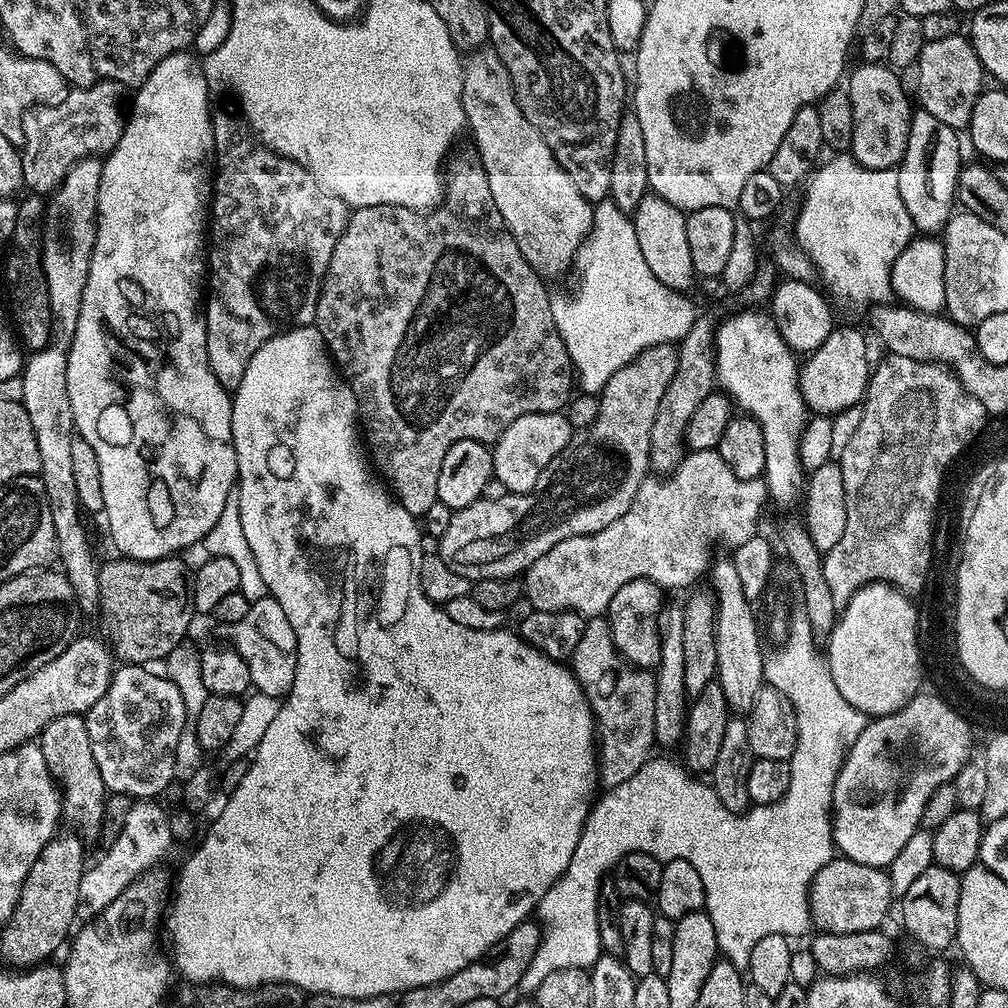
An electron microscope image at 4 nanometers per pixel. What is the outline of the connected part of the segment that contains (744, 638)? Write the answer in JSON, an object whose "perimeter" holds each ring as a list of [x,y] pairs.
{"perimeter":[[[720,560],[711,565],[710,576],[712,572],[712,588],[716,602],[716,645],[718,646],[718,666],[716,675],[718,683],[728,699],[729,709],[736,714],[746,714],[752,708],[754,698],[760,688],[765,687],[764,681],[764,663],[766,652],[760,649],[760,628],[756,625],[756,616],[752,613],[754,608],[753,601],[748,600],[742,592],[741,581],[738,578],[737,571],[732,565],[732,560]]]}

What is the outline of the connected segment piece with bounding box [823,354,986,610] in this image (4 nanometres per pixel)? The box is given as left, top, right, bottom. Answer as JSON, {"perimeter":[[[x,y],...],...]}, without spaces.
{"perimeter":[[[891,354],[885,355],[885,357],[885,360],[880,365],[877,366],[876,364],[871,369],[871,375],[868,378],[868,389],[862,401],[860,421],[854,430],[854,434],[850,434],[850,442],[846,442],[844,451],[839,453],[838,456],[838,463],[842,472],[843,489],[845,490],[846,528],[838,544],[829,552],[823,553],[826,583],[830,586],[831,597],[834,598],[834,606],[837,610],[845,608],[848,604],[848,599],[866,584],[877,582],[893,584],[901,592],[906,588],[920,587],[921,577],[924,576],[925,572],[925,564],[928,564],[929,525],[932,518],[932,507],[936,501],[937,480],[940,480],[941,469],[944,469],[944,464],[948,463],[949,457],[953,456],[953,453],[961,448],[965,440],[968,440],[974,434],[980,436],[984,432],[986,413],[982,402],[978,402],[978,398],[974,398],[974,394],[970,394],[964,389],[955,372],[949,370],[943,364],[930,360],[915,360],[914,358],[902,358]]]}

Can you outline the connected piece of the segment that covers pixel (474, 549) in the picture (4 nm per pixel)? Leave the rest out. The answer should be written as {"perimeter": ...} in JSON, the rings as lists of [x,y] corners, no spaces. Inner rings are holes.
{"perimeter":[[[659,344],[648,348],[641,356],[630,361],[606,382],[598,399],[598,418],[590,426],[579,429],[568,443],[562,456],[556,456],[546,466],[543,483],[535,492],[509,494],[501,499],[479,499],[470,506],[453,511],[446,534],[438,537],[438,554],[450,570],[457,571],[470,581],[498,578],[507,580],[527,572],[529,566],[546,550],[558,546],[571,536],[594,534],[606,530],[610,522],[618,522],[634,502],[644,479],[650,475],[650,438],[654,430],[654,418],[658,406],[676,373],[678,352],[672,344]]]}

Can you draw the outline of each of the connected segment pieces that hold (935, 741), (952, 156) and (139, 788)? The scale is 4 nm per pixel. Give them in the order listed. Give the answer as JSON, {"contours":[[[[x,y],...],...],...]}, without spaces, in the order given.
{"contours":[[[[917,694],[898,714],[869,719],[844,757],[844,764],[832,788],[832,838],[835,847],[839,851],[841,848],[847,859],[887,869],[917,832],[918,817],[924,813],[926,802],[930,802],[930,794],[934,794],[938,786],[955,781],[958,770],[962,770],[974,751],[972,732],[964,725],[963,718],[956,716],[946,701],[924,695]]],[[[923,110],[912,112],[912,125],[906,142],[906,154],[900,159],[896,168],[898,174],[898,194],[902,194],[902,202],[906,205],[906,214],[910,214],[913,229],[920,234],[940,234],[947,226],[948,220],[954,215],[954,207],[957,203],[957,188],[962,169],[960,162],[960,144],[956,141],[957,129],[946,126],[934,118],[934,114]]],[[[125,663],[120,667],[113,671],[106,694],[102,694],[86,714],[94,762],[98,762],[102,782],[109,793],[121,792],[131,798],[156,798],[159,792],[167,790],[171,780],[177,779],[174,750],[178,750],[178,738],[182,738],[186,731],[187,724],[184,723],[190,720],[186,702],[182,702],[178,686],[174,686],[167,675],[159,676],[151,672],[151,667],[138,664]]]]}

